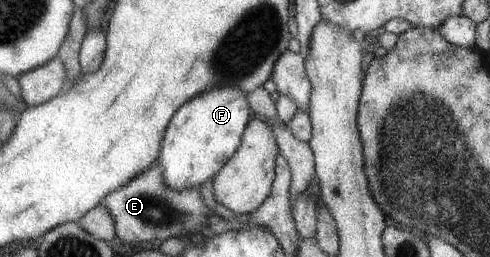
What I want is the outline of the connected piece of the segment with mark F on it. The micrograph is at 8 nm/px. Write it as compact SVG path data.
M219 87L191 98L175 112L169 128L164 132L158 160L162 168L164 186L176 191L199 187L213 178L235 154L242 143L242 134L251 118L251 107L239 87Z

